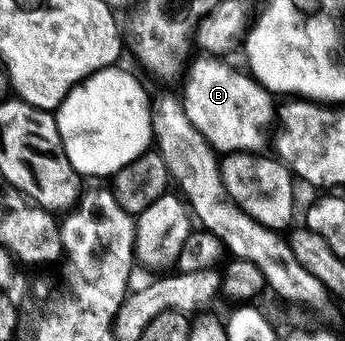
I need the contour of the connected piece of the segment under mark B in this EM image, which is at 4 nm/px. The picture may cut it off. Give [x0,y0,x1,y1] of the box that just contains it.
[180,53,276,153]

